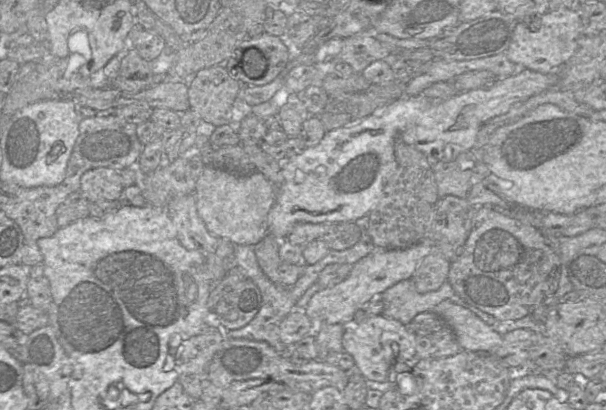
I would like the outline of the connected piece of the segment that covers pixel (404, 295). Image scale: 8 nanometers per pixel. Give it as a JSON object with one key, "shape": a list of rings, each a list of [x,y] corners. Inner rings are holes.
{"shape":[[[402,280],[388,288],[381,295],[384,308],[383,315],[409,325],[413,318],[423,312],[433,311],[443,300],[471,309],[471,305],[455,293],[446,281],[438,290],[420,293],[414,280]]]}

